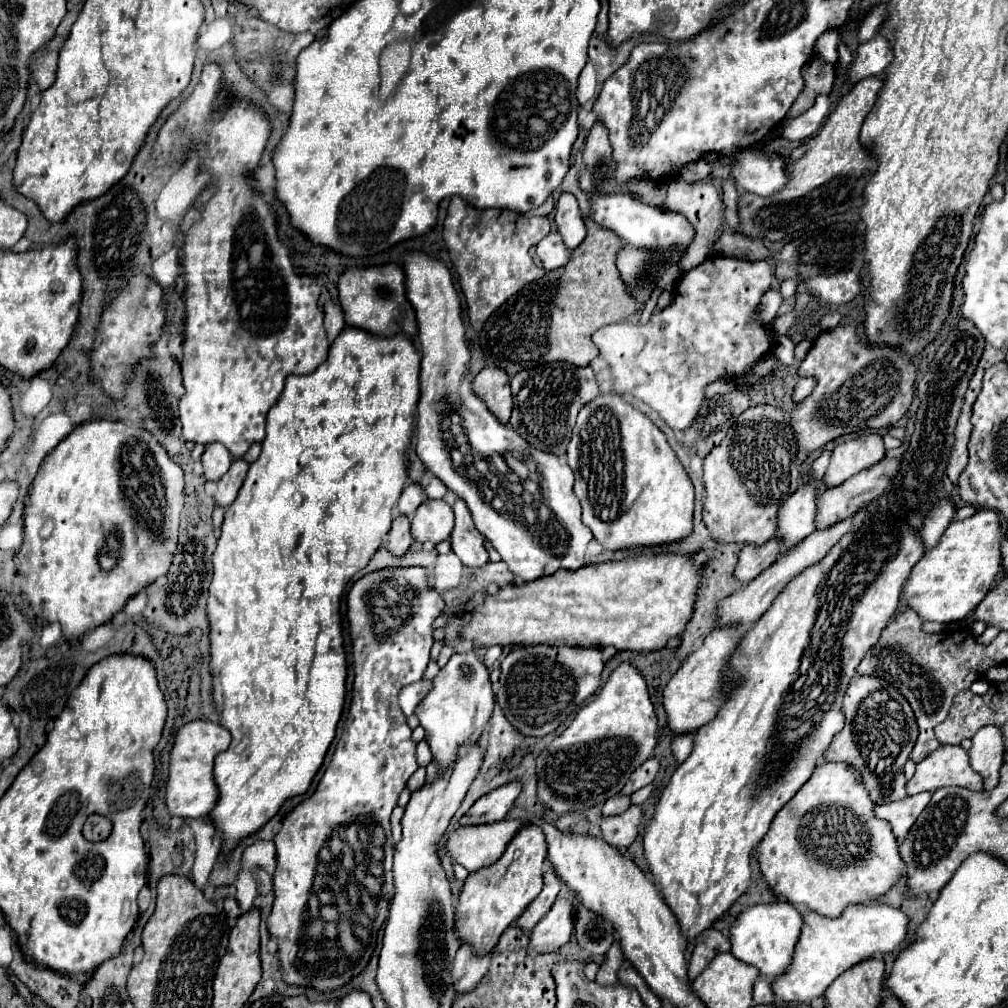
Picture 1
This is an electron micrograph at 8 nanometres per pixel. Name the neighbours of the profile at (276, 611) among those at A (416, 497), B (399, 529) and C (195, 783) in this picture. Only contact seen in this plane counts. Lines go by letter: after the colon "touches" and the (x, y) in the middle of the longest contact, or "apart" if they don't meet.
A: touches (398, 497)
B: touches (389, 530)
C: touches (213, 765)

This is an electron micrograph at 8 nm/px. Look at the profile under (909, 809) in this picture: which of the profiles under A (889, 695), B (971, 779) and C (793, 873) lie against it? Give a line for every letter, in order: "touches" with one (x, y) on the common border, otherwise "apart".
A: touches (891, 802)
B: touches (921, 792)
C: touches (885, 821)

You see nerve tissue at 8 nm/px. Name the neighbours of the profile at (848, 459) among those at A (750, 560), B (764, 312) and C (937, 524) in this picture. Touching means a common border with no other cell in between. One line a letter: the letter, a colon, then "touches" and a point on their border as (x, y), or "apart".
A: apart
B: apart
C: apart

